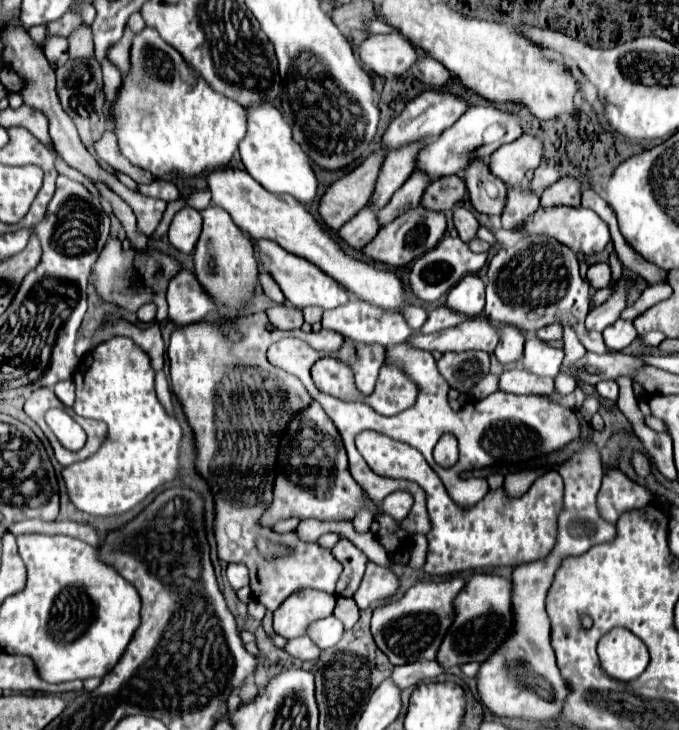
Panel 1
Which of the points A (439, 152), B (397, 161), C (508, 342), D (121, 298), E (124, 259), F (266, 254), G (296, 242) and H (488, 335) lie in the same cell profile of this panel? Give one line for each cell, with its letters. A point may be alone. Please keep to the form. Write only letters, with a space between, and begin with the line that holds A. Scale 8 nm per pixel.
A
B
C
D E
F
G
H

